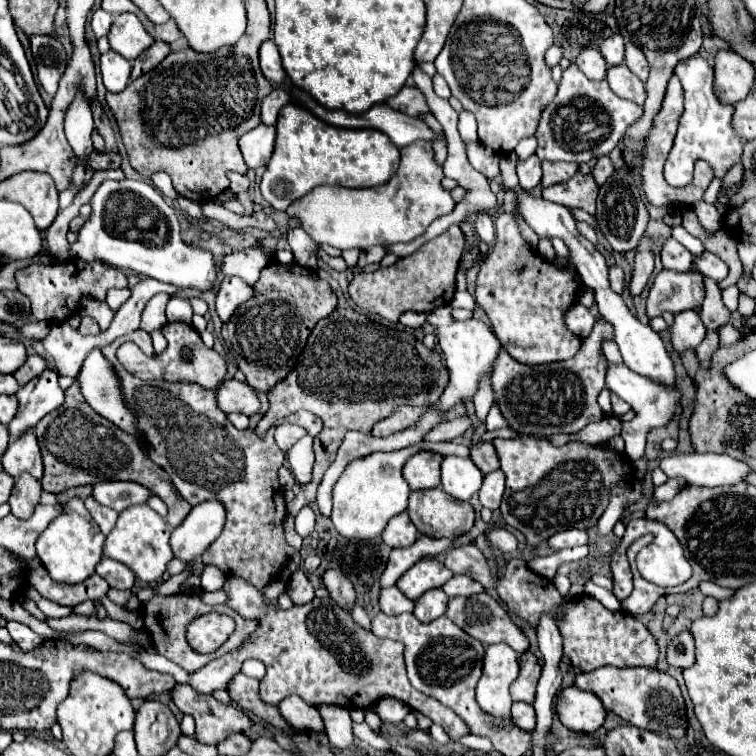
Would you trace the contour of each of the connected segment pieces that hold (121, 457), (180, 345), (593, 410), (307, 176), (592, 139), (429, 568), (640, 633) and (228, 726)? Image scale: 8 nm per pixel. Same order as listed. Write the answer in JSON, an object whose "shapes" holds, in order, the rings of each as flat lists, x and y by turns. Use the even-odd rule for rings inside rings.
{"shapes":[[[74,376,72,386,64,394,64,404,46,414,36,424,36,436,44,458,42,488,46,492,58,494,66,488,82,484,96,484,104,480,132,480,150,488,156,496,164,500,164,504,168,506,166,522,176,528,188,516,192,506,178,496,174,484,170,482,170,476,146,456,146,450,136,436,122,432,120,428,116,428,116,424,110,424,110,420,102,418,90,408,90,404,86,404,78,388,78,376]],[[182,322,166,324,162,328,162,334,168,340,168,348,162,354,148,358,136,344,124,342,116,352,118,362,132,376,138,376,142,380,162,380,162,378,164,380,180,380,180,382,194,382,194,384,200,384,204,388,216,390,216,386,224,380,224,374,226,374,224,358,218,352,206,348,200,340,200,334,190,324,182,324]],[[608,322,594,324,592,334,582,342,582,348,574,358,542,366,518,364,508,352,502,350,494,362,492,388,502,414,510,422,510,428,520,434,570,434,590,422,604,420,606,414,596,402,596,394,604,388,606,376,606,358,600,350,602,338,612,338,612,326]],[[286,104,282,108,276,130,276,148,260,180,260,192,272,204,272,208,280,212,284,212,294,200,302,198,316,186,378,186,390,180,398,170,400,150,380,130,334,128,298,104]],[[570,64,558,84,554,102,542,112,538,122,538,150,540,160,564,160,564,162,594,162,608,156,626,134,626,128,642,116,642,106,616,96,608,82,596,82,586,78,576,64]],[[422,558,404,576,396,582,396,586,410,598,418,600,426,590,440,588,454,574,438,560,438,558]],[[582,594,564,606,564,622,558,622,558,628,564,636,564,656,572,660,574,666,580,666,582,672,596,670,600,666,646,666,654,668,658,660,658,646,654,636,646,630,644,624,634,620,628,612,610,612,598,600]],[[176,684,172,690,174,704,196,720,196,738,204,744,216,744,232,732,242,732,252,726,250,718,230,704,222,704,212,696,198,694,190,686]]]}

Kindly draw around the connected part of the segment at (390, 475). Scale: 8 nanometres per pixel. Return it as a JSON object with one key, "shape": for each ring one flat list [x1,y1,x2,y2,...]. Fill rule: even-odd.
{"shape":[[422,441,420,444,402,448,398,452,374,452,370,456,352,460,332,488,334,506,332,506,330,518,334,522,334,528,344,538,360,541,372,540,382,534,382,530,386,528,386,524,392,516,396,516,408,508,410,488,408,488,406,480,402,478,402,466,410,454,419,450,433,451,443,456,456,455,468,458,470,455,470,448,464,445]]}

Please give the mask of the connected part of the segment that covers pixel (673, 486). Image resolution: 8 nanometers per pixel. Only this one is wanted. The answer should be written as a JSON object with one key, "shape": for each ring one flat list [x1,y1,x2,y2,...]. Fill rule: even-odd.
{"shape":[[672,478,672,480,668,480,668,482,662,484,662,486,654,486,650,498,656,498,656,502,660,502,660,500,672,500,672,498,682,490,684,484,686,484,684,480]]}

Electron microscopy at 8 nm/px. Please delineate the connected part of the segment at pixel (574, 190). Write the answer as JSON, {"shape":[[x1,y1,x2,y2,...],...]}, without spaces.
{"shape":[[580,172,572,176,568,182,554,184,542,190,544,200,558,202,570,208,582,208,588,214,594,214,596,210,596,196,598,196,598,186,594,184,592,176,582,176]]}

